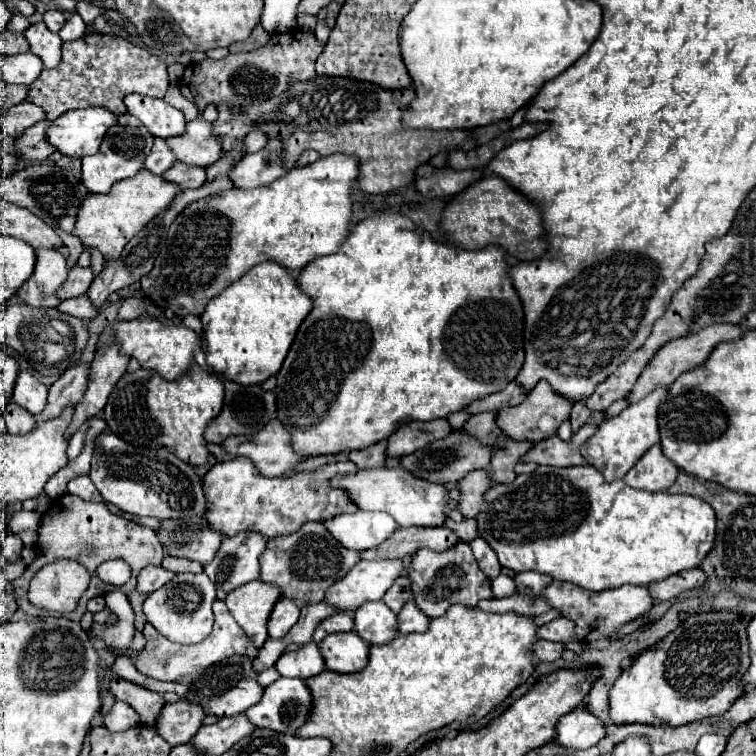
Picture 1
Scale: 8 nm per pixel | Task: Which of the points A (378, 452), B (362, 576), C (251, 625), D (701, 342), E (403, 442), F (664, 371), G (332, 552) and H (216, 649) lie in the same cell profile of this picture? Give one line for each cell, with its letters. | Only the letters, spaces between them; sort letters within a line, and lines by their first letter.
A
B
C
D F
E
G
H

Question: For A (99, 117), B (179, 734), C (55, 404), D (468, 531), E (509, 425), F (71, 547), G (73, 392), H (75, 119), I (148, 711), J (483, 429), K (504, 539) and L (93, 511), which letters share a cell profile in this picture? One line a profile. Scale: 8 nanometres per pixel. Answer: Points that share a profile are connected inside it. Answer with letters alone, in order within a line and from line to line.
A H
B
C G
D
E
F L
I
J
K

